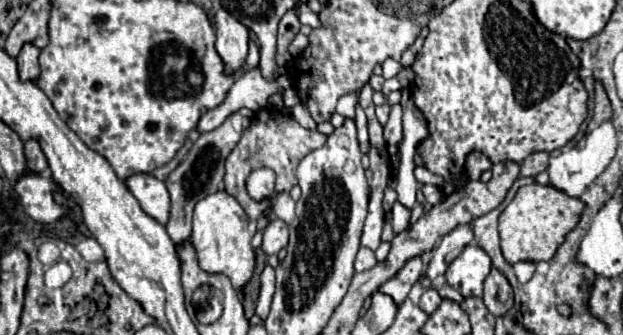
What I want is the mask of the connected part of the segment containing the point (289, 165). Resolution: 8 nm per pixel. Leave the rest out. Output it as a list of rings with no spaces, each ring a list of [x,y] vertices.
[[[264,108],[260,112],[256,112],[256,116],[252,118],[250,126],[244,130],[242,140],[238,142],[238,146],[232,150],[232,154],[226,160],[226,174],[224,177],[225,190],[228,194],[232,194],[240,206],[246,210],[248,220],[250,220],[250,230],[254,228],[254,222],[258,220],[258,216],[264,212],[264,208],[268,204],[272,204],[274,200],[266,200],[266,202],[254,202],[248,192],[246,192],[246,176],[250,174],[250,170],[254,168],[272,168],[276,172],[276,192],[290,192],[292,186],[298,184],[296,178],[296,166],[300,164],[300,160],[310,154],[312,150],[324,146],[326,136],[316,132],[316,130],[306,130],[302,128],[290,114],[284,112],[276,112],[274,108]]]

